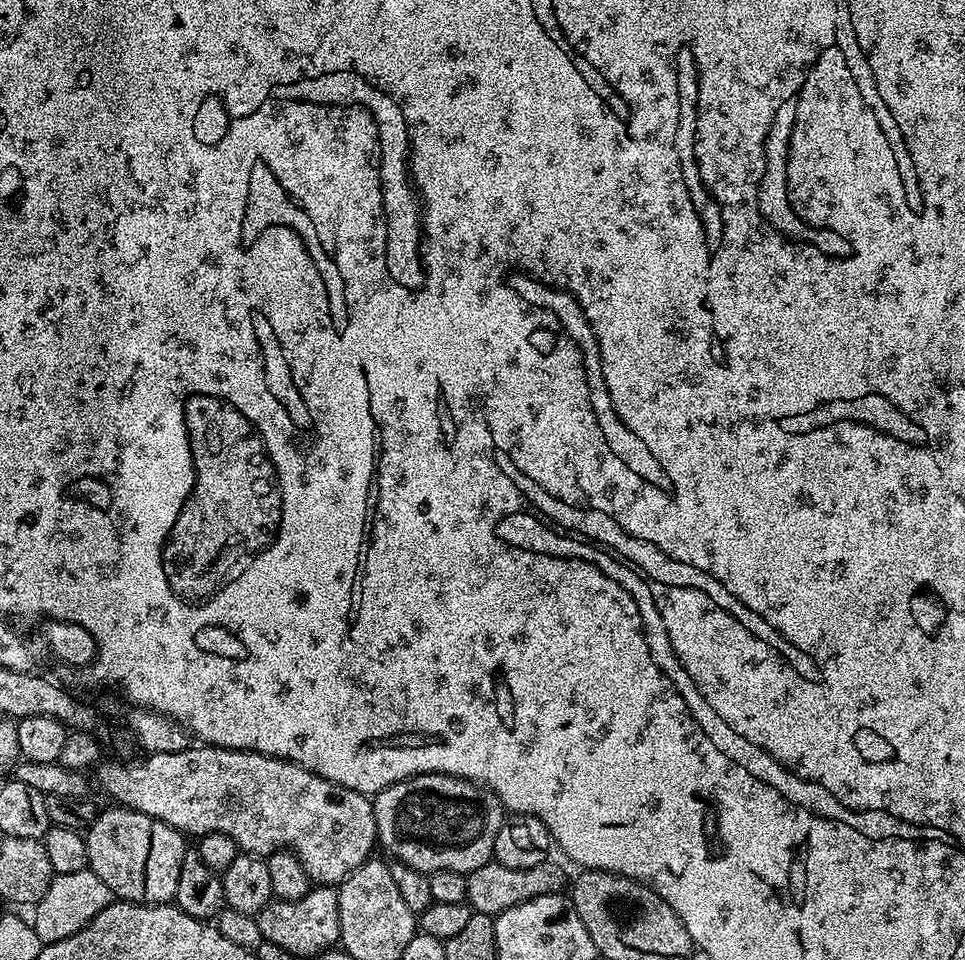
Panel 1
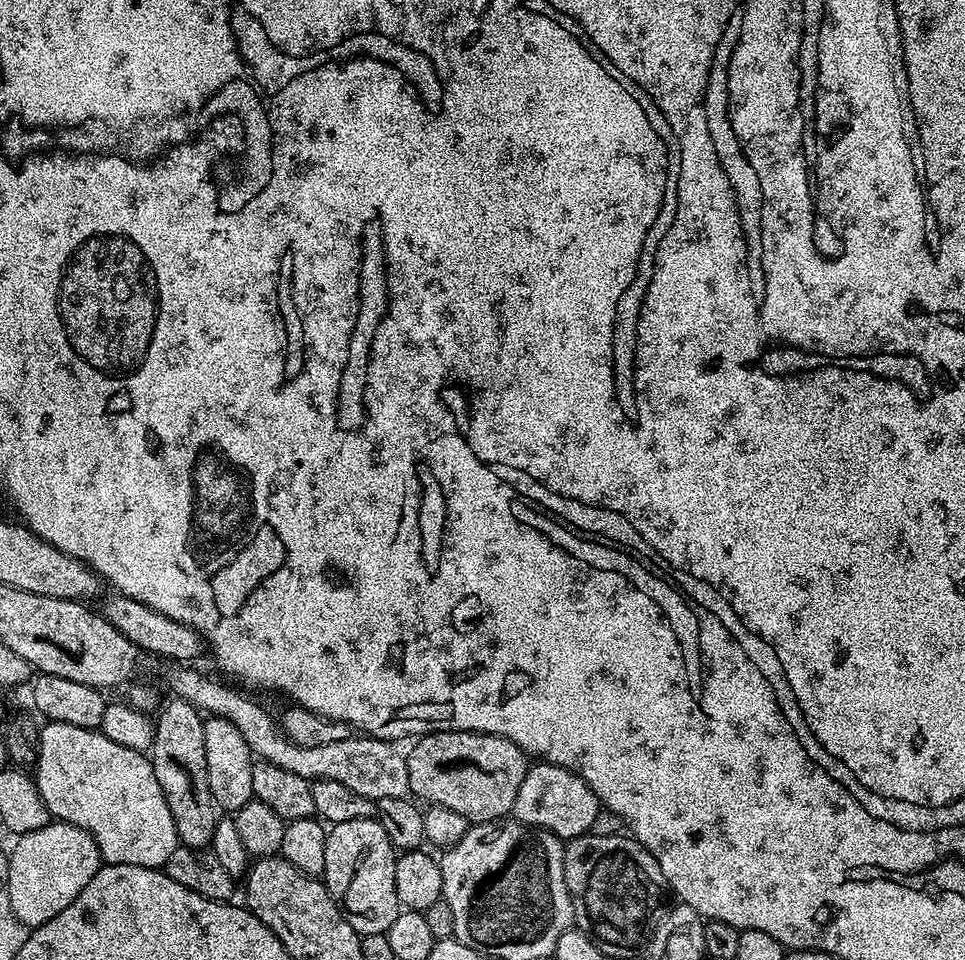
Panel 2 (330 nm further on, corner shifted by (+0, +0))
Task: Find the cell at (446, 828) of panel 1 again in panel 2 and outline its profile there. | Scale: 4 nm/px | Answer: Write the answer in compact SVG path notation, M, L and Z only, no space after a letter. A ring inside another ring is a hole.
M430 732L415 743L406 752L409 793L417 792L428 799L429 805L454 810L454 814L462 814L470 822L498 820L511 813L514 798L518 798L518 786L522 786L522 778L526 778L530 767L529 757L517 744L485 732Z

